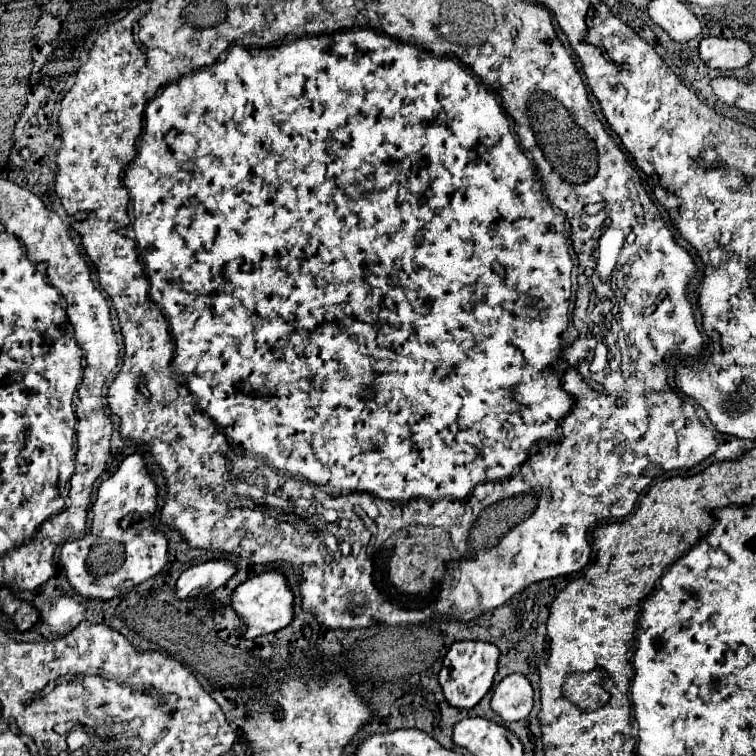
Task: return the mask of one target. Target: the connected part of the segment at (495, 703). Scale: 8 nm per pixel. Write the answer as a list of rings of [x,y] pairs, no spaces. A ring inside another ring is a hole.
[[[510,674],[492,690],[490,706],[504,722],[516,722],[532,710],[532,686],[524,674]]]

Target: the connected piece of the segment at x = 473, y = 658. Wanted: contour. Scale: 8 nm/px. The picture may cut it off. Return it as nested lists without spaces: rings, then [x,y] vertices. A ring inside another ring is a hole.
[[[454,642],[444,656],[438,682],[442,686],[444,698],[454,708],[474,708],[482,696],[490,690],[494,674],[498,668],[498,648],[488,642]]]

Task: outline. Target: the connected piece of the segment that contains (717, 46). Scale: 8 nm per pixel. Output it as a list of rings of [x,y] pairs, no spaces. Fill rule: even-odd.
[[[704,38],[698,46],[700,60],[714,70],[732,70],[750,62],[752,50],[736,38]]]

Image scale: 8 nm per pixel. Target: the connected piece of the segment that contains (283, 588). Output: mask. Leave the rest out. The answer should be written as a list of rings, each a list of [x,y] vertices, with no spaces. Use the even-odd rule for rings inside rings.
[[[264,572],[260,576],[254,576],[244,584],[240,584],[230,594],[230,606],[238,614],[240,622],[244,624],[242,636],[248,640],[256,640],[264,634],[284,628],[292,620],[292,600],[294,600],[294,594],[280,572]]]

